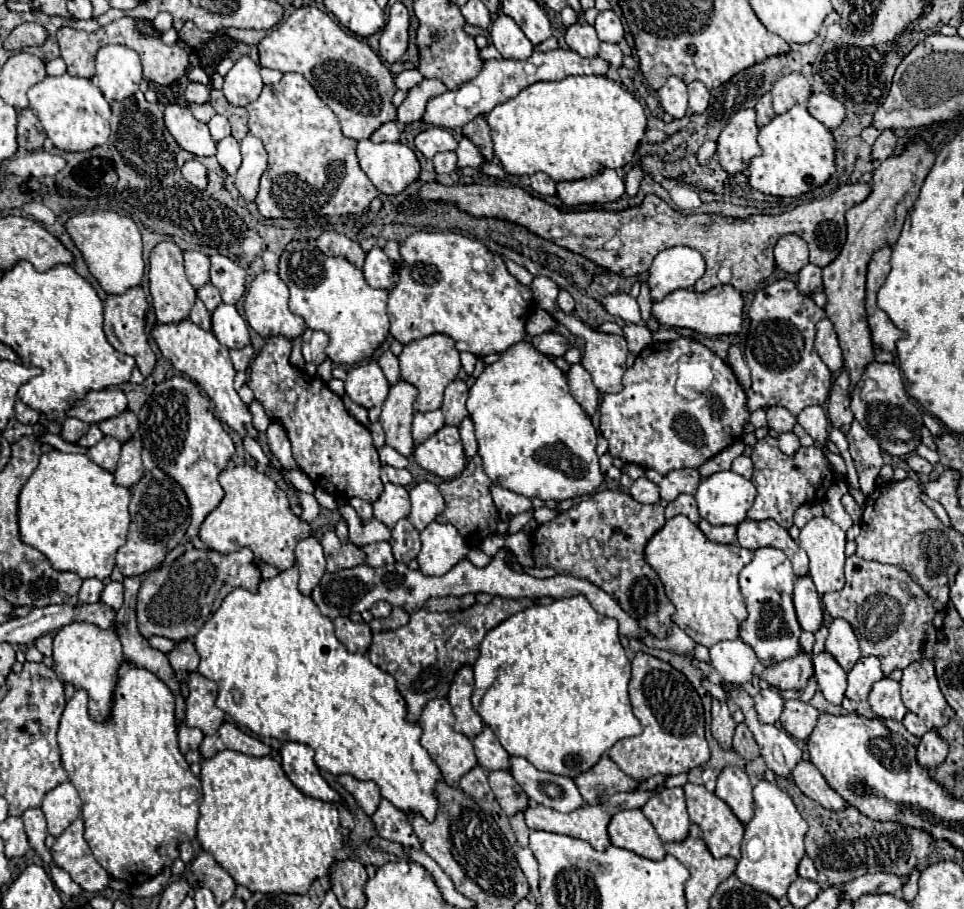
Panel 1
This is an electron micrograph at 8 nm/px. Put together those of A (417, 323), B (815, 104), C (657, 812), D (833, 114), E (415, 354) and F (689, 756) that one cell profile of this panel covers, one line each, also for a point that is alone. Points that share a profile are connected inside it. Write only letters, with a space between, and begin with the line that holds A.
A
B D
C
E
F

